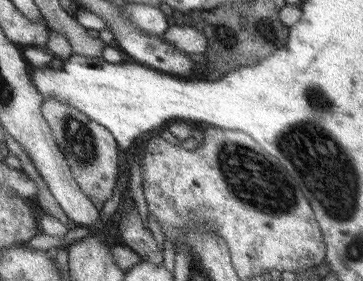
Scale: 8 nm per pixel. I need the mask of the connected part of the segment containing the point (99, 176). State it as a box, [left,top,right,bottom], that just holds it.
[42,97,120,204]

